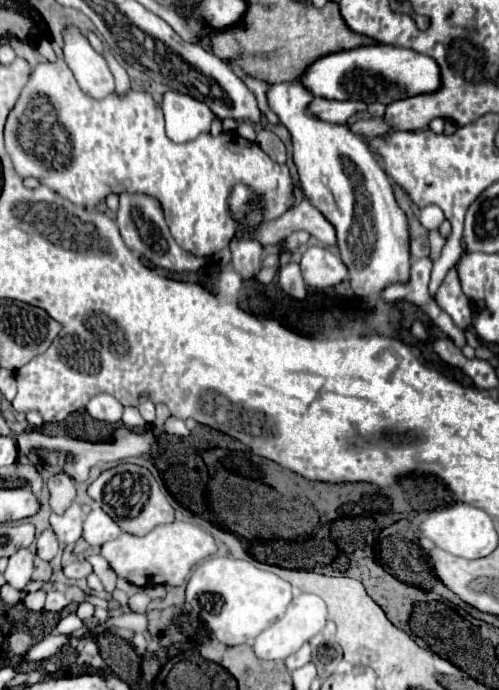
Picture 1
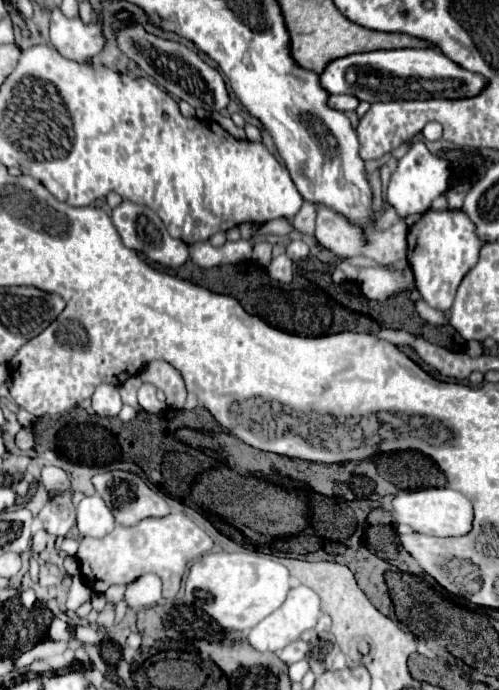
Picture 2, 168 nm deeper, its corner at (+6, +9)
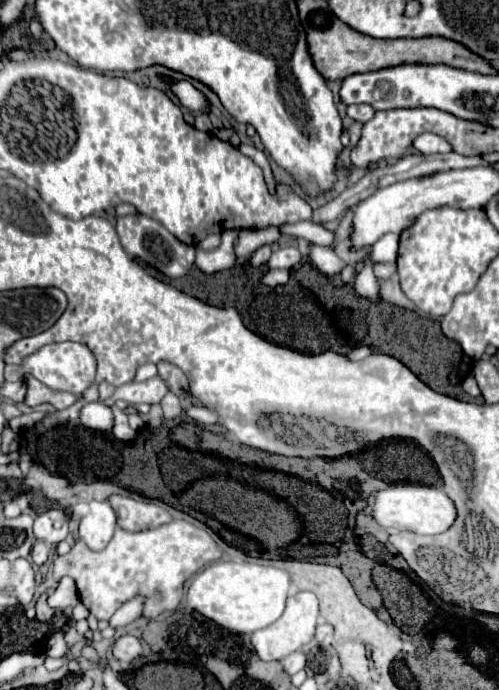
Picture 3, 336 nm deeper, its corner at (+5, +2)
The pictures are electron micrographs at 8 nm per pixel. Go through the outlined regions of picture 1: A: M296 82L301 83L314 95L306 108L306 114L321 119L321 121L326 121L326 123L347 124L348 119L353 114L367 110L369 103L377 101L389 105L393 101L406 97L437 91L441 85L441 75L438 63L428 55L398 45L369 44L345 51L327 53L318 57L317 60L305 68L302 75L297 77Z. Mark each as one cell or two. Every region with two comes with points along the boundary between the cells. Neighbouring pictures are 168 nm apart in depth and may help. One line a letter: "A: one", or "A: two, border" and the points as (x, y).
A: two, border (314, 97), (320, 96), (336, 100), (360, 100), (366, 106)

